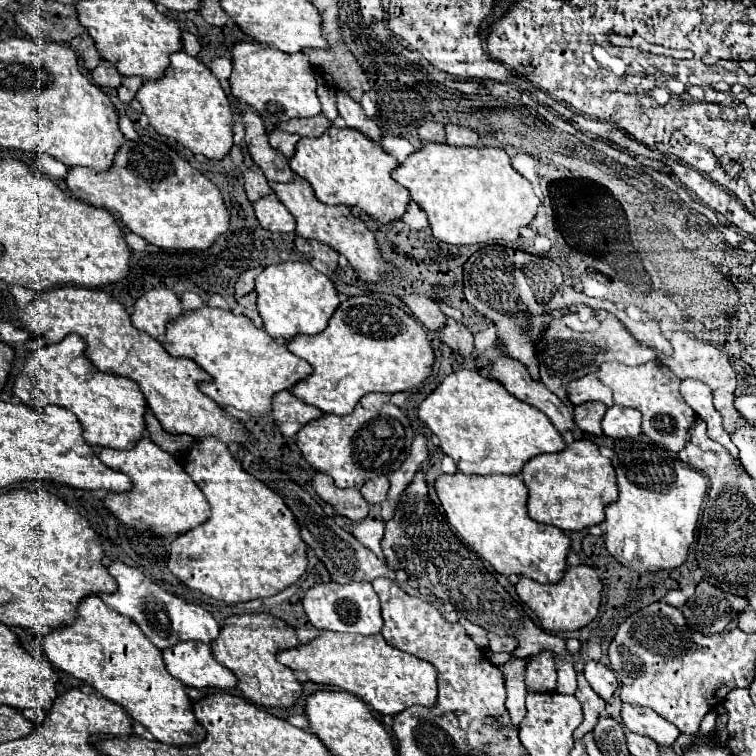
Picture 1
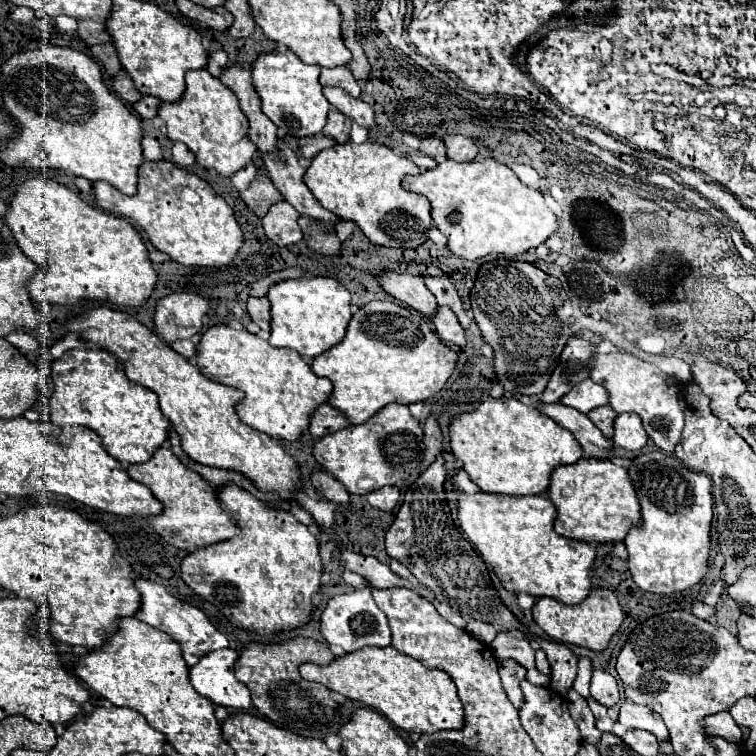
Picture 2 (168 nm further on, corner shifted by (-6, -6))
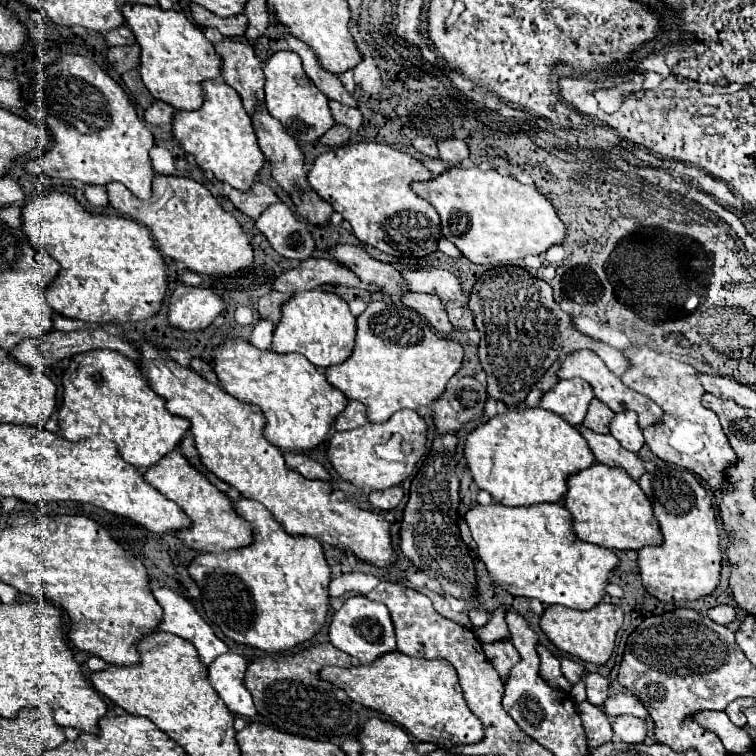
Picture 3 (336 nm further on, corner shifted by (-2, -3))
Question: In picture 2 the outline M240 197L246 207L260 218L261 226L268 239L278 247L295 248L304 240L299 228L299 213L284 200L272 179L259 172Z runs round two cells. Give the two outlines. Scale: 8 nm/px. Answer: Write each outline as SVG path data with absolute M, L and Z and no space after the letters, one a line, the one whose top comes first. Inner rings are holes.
M259 172L247 189L240 192L240 197L246 207L259 218L265 217L269 207L284 200L281 192L265 172Z
M283 200L269 207L265 217L260 218L261 226L268 239L278 247L295 248L296 243L304 240L299 228L299 213Z

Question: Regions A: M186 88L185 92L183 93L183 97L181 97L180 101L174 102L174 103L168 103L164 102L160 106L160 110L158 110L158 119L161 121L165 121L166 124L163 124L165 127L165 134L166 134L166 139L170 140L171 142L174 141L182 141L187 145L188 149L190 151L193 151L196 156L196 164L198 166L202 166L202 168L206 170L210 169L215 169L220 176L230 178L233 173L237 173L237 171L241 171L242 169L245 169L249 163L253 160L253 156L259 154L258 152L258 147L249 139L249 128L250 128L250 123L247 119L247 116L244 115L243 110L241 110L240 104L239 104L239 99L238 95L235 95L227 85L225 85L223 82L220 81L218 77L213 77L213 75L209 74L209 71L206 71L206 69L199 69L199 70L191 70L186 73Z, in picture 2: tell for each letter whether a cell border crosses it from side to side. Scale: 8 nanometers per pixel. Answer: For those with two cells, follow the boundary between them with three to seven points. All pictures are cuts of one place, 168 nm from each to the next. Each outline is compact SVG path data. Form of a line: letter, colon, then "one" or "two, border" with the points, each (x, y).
A: one

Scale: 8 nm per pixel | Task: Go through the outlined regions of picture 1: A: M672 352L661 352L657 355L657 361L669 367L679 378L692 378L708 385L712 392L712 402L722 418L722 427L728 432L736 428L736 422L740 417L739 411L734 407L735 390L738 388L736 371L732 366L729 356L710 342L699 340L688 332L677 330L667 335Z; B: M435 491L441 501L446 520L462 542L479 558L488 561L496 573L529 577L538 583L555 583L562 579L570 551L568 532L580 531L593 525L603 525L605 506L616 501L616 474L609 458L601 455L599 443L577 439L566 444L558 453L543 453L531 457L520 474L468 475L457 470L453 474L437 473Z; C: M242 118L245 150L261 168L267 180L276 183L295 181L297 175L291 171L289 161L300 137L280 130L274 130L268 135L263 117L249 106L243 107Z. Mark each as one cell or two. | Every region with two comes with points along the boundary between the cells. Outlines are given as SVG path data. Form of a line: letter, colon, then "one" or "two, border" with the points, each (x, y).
A: one
B: two, border (520, 474), (519, 477), (527, 489), (527, 513), (533, 519), (556, 526), (566, 533)
C: two, border (268, 135), (268, 141), (284, 156), (289, 158)

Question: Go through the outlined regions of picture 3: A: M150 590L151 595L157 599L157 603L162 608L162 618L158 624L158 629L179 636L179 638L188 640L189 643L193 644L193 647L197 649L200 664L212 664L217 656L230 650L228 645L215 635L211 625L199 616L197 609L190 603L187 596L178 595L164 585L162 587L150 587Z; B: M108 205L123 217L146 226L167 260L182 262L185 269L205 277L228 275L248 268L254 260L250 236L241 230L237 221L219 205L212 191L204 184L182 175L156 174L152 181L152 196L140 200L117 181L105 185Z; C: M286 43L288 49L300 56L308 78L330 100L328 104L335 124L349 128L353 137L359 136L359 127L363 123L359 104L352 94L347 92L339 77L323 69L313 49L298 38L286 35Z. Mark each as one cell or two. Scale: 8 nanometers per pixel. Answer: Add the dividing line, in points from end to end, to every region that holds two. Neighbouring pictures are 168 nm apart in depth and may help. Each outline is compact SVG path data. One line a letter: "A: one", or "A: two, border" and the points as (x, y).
A: one
B: one
C: two, border (330, 101), (339, 101), (358, 109)

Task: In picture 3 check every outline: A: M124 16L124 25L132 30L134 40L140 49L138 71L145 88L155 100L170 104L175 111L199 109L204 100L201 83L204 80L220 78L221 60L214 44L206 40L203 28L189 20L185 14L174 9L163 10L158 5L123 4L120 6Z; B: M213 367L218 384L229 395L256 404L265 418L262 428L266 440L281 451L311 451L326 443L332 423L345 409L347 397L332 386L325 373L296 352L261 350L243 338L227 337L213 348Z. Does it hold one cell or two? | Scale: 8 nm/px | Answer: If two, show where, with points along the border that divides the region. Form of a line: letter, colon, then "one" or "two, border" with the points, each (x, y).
A: one
B: one

